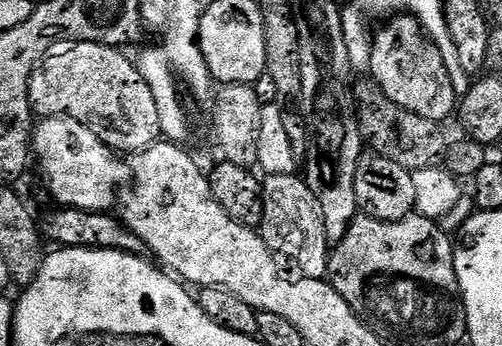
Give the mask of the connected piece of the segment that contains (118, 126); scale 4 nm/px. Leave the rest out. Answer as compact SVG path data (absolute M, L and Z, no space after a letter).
M74 42L68 48L58 49L56 52L42 58L34 66L33 75L29 81L29 99L33 105L34 115L41 118L70 118L71 120L79 120L79 124L91 127L99 136L99 140L114 152L126 150L126 155L132 156L138 154L140 150L151 148L162 137L161 125L159 124L159 107L155 105L155 96L151 96L151 88L147 84L147 80L143 80L138 63L134 59L132 62L125 54L128 53L122 52L116 46L104 46L103 44L95 44L94 42Z

